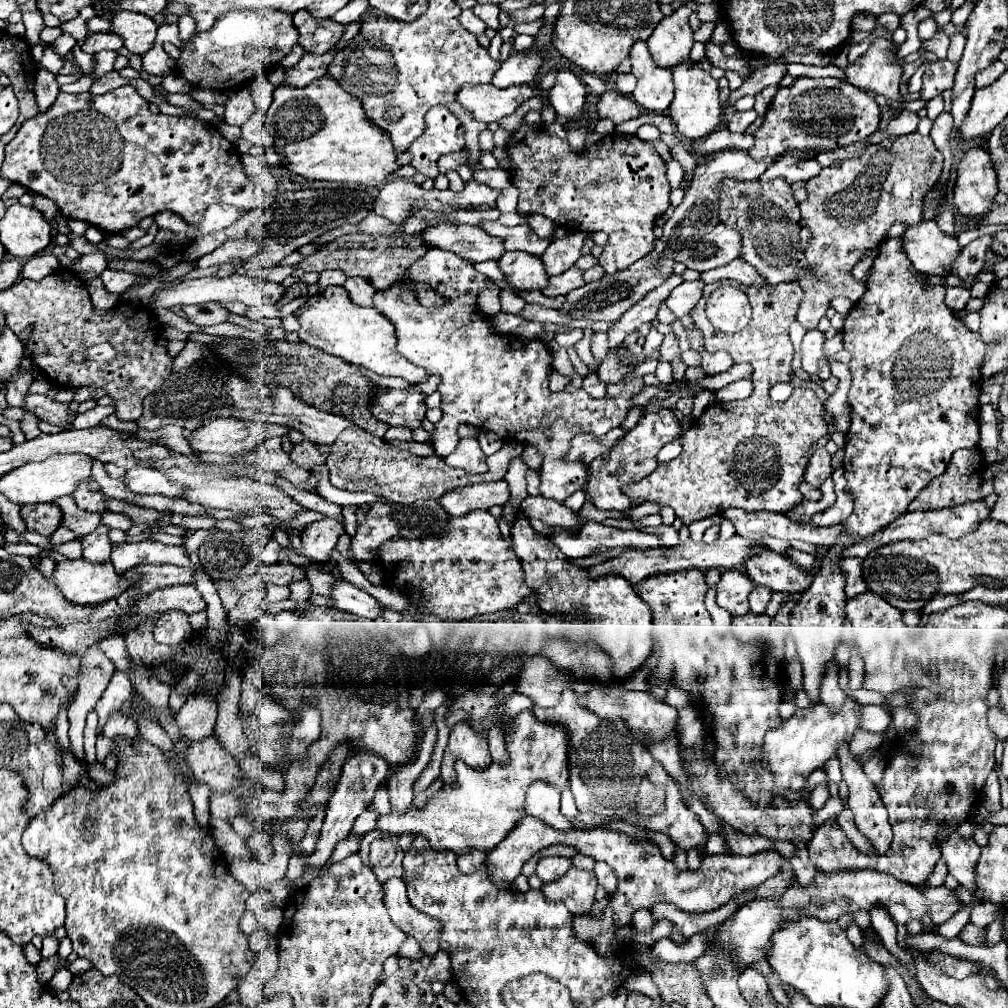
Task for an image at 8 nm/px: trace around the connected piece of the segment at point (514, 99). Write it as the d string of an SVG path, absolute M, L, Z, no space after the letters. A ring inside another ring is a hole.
M476 84L462 88L462 92L458 92L458 102L466 110L470 110L478 122L488 124L514 114L516 108L532 96L536 96L536 90L530 84L518 84L508 88Z

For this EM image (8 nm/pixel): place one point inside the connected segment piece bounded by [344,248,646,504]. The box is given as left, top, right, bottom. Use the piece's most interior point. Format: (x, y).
(497, 383)

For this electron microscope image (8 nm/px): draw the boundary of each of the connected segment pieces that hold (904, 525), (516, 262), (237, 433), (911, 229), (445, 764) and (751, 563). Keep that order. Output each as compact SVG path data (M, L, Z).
M970 502L970 504L960 504L960 506L952 506L952 508L940 508L940 510L916 510L916 512L906 512L902 514L898 520L894 520L892 524L888 524L882 532L876 532L870 540L860 540L858 544L852 544L844 556L860 556L866 558L872 550L892 544L892 542L900 542L900 540L922 540L928 538L930 534L938 532L944 534L948 538L962 538L970 532L974 532L978 528L978 524L982 520L986 520L990 514L990 508L984 502Z
M506 252L498 260L498 268L506 282L516 290L542 290L548 284L544 264L538 256L526 256L524 252Z
M211 418L198 428L198 432L190 432L188 440L194 450L198 452L218 452L218 454L235 454L244 450L252 450L256 445L263 441L282 437L288 434L290 427L279 424L269 424L262 422L248 422L237 418Z
M934 220L908 226L902 242L914 268L928 276L948 276L962 250L956 236L944 234Z
M458 724L454 732L450 734L448 746L444 750L444 760L442 760L442 772L440 778L446 784L456 784L456 770L454 762L462 760L470 768L486 768L492 762L492 756L488 752L488 740L474 732L466 724Z
M762 550L754 560L746 560L744 568L756 584L764 584L778 592L804 592L814 580L810 572L804 572L792 560L772 550Z

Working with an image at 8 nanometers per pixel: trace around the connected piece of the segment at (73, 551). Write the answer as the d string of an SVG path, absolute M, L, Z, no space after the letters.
M72 540L72 542L62 544L62 546L54 546L54 550L60 552L60 554L64 554L64 556L70 558L70 560L78 560L78 558L82 558L82 544L80 544L78 540Z

